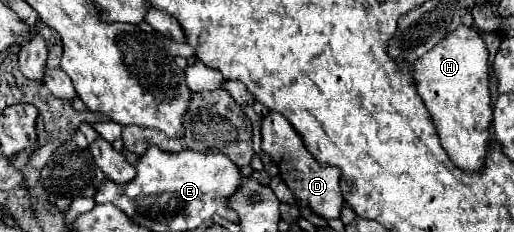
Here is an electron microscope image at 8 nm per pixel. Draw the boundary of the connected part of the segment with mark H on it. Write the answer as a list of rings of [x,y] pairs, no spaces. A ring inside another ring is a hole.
[[[465,24],[449,32],[429,54],[423,54],[413,66],[413,80],[423,98],[441,146],[461,170],[481,170],[491,130],[491,96],[489,96],[489,52],[481,34]]]

